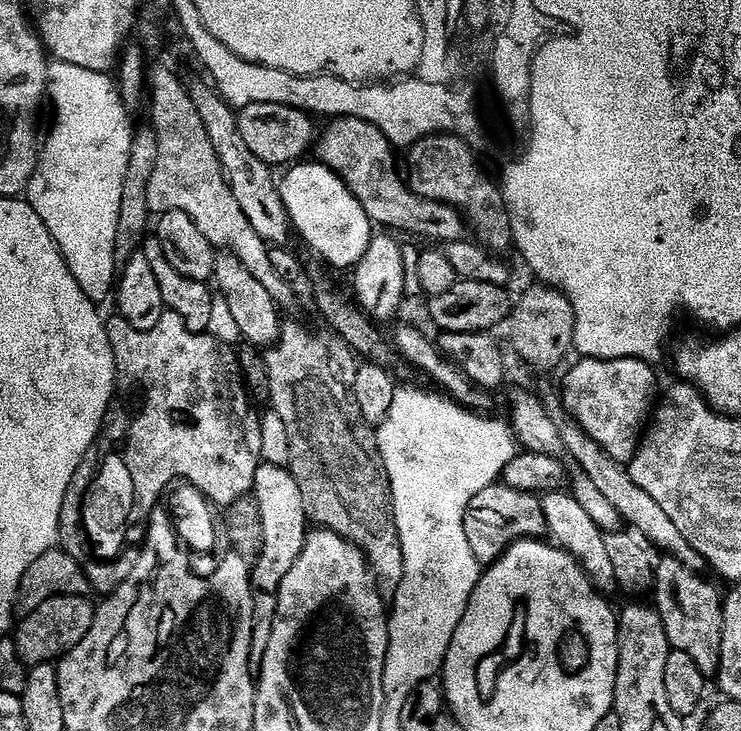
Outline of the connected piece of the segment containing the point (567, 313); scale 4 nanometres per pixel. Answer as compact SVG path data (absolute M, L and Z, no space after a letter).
M535 286L524 297L515 301L510 325L512 324L512 344L516 352L532 368L556 368L568 356L568 351L573 351L574 345L574 306L564 297L563 292L557 292L555 288L547 286Z

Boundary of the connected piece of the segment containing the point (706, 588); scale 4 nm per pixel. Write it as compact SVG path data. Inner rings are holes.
M665 555L664 561L657 563L654 568L654 588L656 584L656 613L662 618L662 626L666 626L666 638L673 649L688 654L694 660L694 665L705 678L717 675L720 663L720 618L722 615L722 592L714 585L700 577L699 571L685 566L681 560Z

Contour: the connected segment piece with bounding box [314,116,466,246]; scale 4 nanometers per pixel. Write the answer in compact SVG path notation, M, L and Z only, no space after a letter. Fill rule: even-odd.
M337 116L331 121L328 129L319 133L314 145L314 156L319 163L335 172L344 180L344 185L356 195L362 210L371 218L373 225L382 227L384 230L391 230L393 233L409 232L409 237L421 236L424 240L437 240L437 245L443 246L463 240L466 236L466 221L459 212L450 207L449 204L441 204L438 200L428 200L425 196L420 196L408 187L405 177L402 175L402 168L396 165L397 149L393 147L386 138L384 131L377 124L366 122L362 118L353 116Z

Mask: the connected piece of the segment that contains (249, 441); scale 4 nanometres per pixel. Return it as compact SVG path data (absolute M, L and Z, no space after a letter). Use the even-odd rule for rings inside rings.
M165 311L165 314L164 314L164 317L163 317L163 318L162 318L162 322L158 322L158 326L154 326L154 330L134 330L134 326L130 326L130 322L126 322L126 321L125 321L125 320L124 320L124 317L123 317L123 316L121 316L121 315L119 315L119 314L116 314L116 315L113 315L113 316L114 316L114 318L113 318L113 320L111 320L111 319L109 319L109 320L108 320L108 321L107 321L107 325L108 325L108 337L109 337L109 338L110 338L110 346L111 346L111 347L112 347L112 349L113 349L113 350L114 350L114 358L115 358L115 359L116 359L116 375L117 375L117 377L118 377L118 403L117 403L117 404L116 404L116 405L115 405L115 408L114 408L114 415L113 415L113 416L112 416L112 417L111 417L111 420L110 420L110 421L109 421L109 422L108 422L108 423L107 423L107 426L106 426L106 437L107 437L107 438L108 438L108 439L109 439L109 440L111 440L111 441L116 441L116 444L112 444L112 448L116 448L116 456L112 456L112 460L110 460L110 461L108 461L108 464L107 464L107 465L106 465L106 466L104 466L104 465L102 465L102 464L100 464L100 465L99 465L99 468L98 468L98 472L100 472L100 473L101 473L101 474L103 474L103 475L104 475L104 480L100 480L100 488L96 488L96 496L92 496L92 504L96 504L96 512L100 512L100 516L104 516L104 512L108 512L108 520L112 520L112 524L116 524L116 520L120 520L120 524L124 524L124 520L128 520L128 527L129 527L129 528L130 528L130 530L136 530L136 529L138 529L138 528L139 528L139 524L140 524L140 523L141 523L141 524L140 524L140 527L141 527L141 525L143 525L143 524L144 524L144 523L145 523L145 521L147 521L147 520L148 520L148 519L149 519L149 517L151 517L151 515L152 515L152 512L153 512L153 510L154 510L154 509L156 509L156 507L158 507L158 505L159 505L159 504L160 504L160 503L161 503L161 501L160 501L160 495L162 495L162 494L163 494L163 492L164 492L164 491L166 491L166 490L167 490L167 488L168 488L168 487L170 487L170 486L171 486L171 484L172 484L172 483L174 483L174 482L175 482L175 480L189 480L189 482L190 482L190 483L192 483L192 484L193 484L193 486L194 486L194 487L196 487L196 488L197 488L197 490L196 490L196 492L197 492L197 493L199 493L199 495L201 495L201 496L206 496L206 497L208 497L208 499L209 499L209 501L211 501L211 503L212 503L212 504L213 504L213 505L216 505L216 506L219 506L219 504L221 504L221 506L227 506L227 505L229 505L229 504L233 504L233 503L234 503L234 502L238 502L238 501L239 501L239 500L243 500L243 499L245 499L245 497L247 497L247 496L248 496L248 495L249 495L249 493L251 493L251 492L252 492L252 491L253 491L253 489L255 489L255 486L256 486L256 471L257 471L257 470L259 470L259 468L260 468L260 465L261 465L261 463L262 463L262 459L261 459L261 455L260 455L260 447L261 447L261 446L262 446L262 430L261 430L261 429L260 429L260 426L261 426L261 417L262 417L262 416L261 416L261 413L260 413L260 412L258 412L258 413L256 413L256 412L255 412L255 410L254 410L254 409L252 409L252 408L251 408L251 406L250 406L250 405L248 405L248 396L249 396L249 397L250 397L250 389L249 389L249 387L248 387L248 385L247 385L247 384L246 384L246 383L245 383L245 379L244 379L244 373L243 373L243 372L241 372L241 366L240 366L240 358L239 358L239 355L238 355L238 352L237 352L237 349L236 349L236 348L235 348L235 347L233 347L233 345L231 345L231 344L224 344L224 343L222 343L222 342L221 342L221 341L220 341L220 340L219 340L219 339L218 339L218 338L214 338L214 337L213 337L213 336L209 336L209 335L207 335L207 334L205 334L205 333L202 333L202 332L191 332L191 331L190 331L190 330L186 330L186 322L182 322L182 318L178 318L178 314L174 314L174 313L173 313L173 312L169 312L169 311ZM112 464L116 464L116 468L124 468L124 465L125 465L125 464L126 464L126 465L127 465L127 468L128 468L128 469L130 469L130 471L129 471L129 472L119 472L119 473L120 473L120 476L124 476L124 480L112 480L112 476L108 476L108 468L112 468Z

